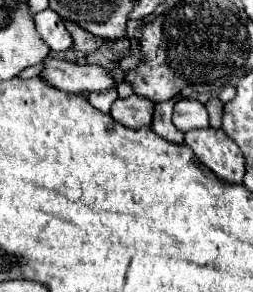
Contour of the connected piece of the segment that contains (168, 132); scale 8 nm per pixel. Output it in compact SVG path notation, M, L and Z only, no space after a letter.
M177 95L175 99L169 99L169 101L157 103L155 105L155 115L153 115L153 125L151 125L151 129L157 135L161 135L163 139L167 139L171 143L177 143L177 145L183 143L183 133L171 123L171 113L173 113L173 105L179 99L181 99L181 95Z

